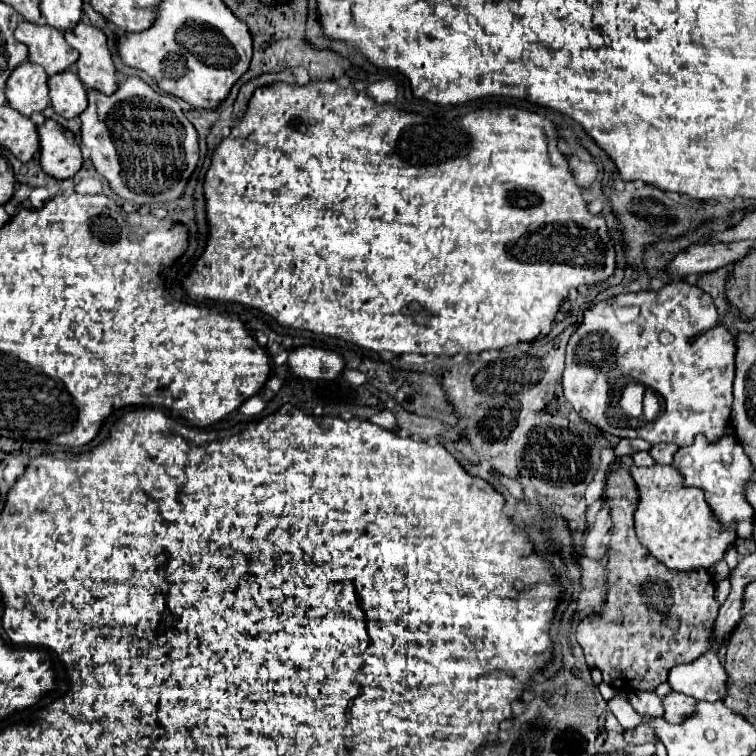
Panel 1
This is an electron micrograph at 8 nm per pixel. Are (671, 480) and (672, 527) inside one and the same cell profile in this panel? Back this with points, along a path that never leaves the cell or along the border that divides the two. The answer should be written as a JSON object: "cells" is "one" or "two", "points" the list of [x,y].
{"cells":"one","points":[[672,504]]}

